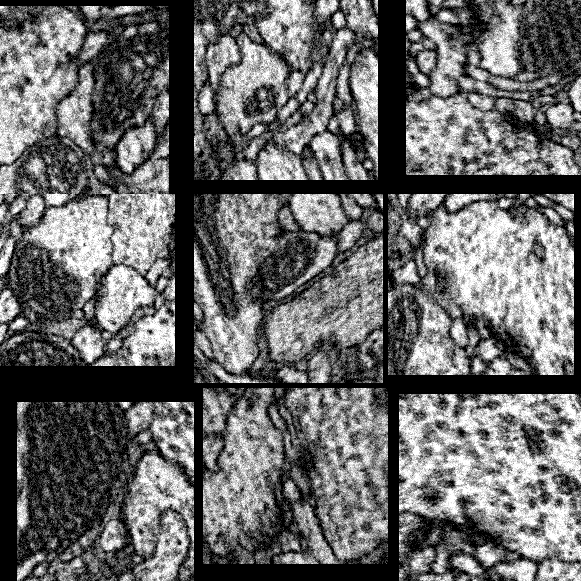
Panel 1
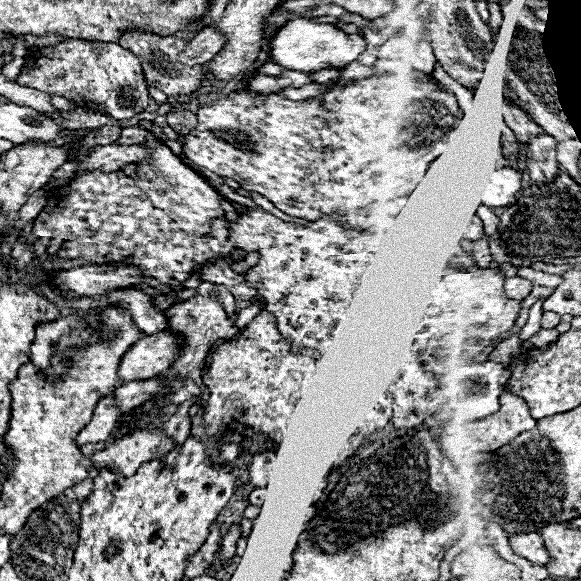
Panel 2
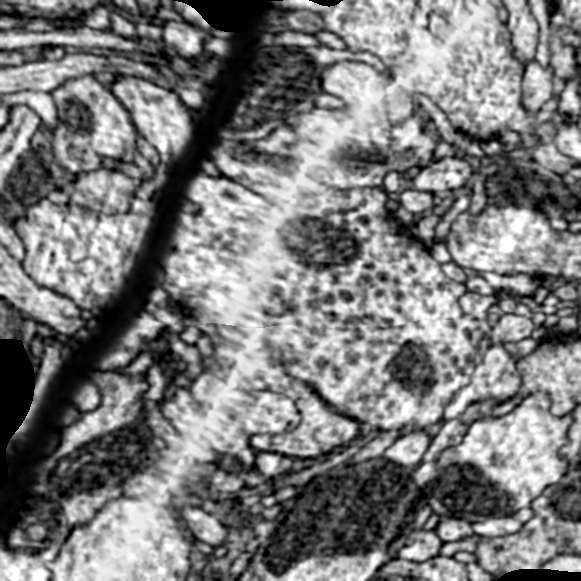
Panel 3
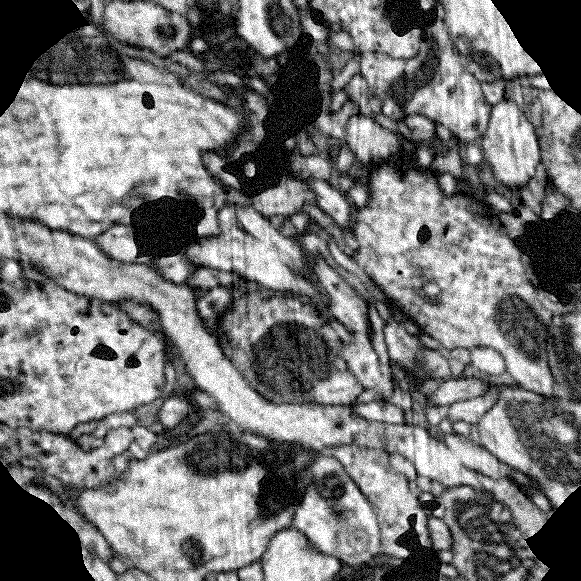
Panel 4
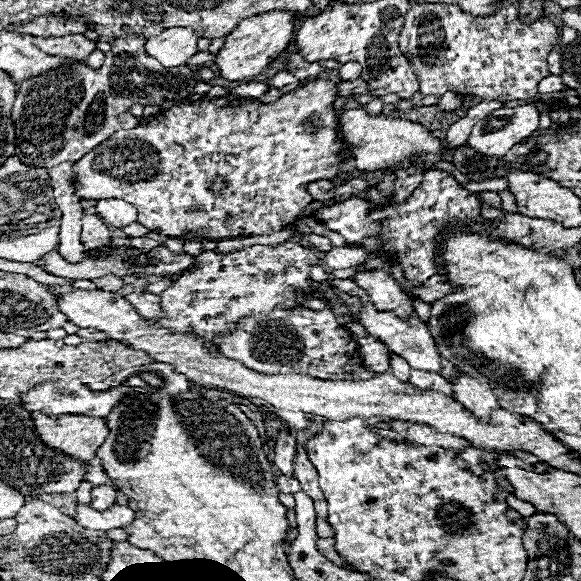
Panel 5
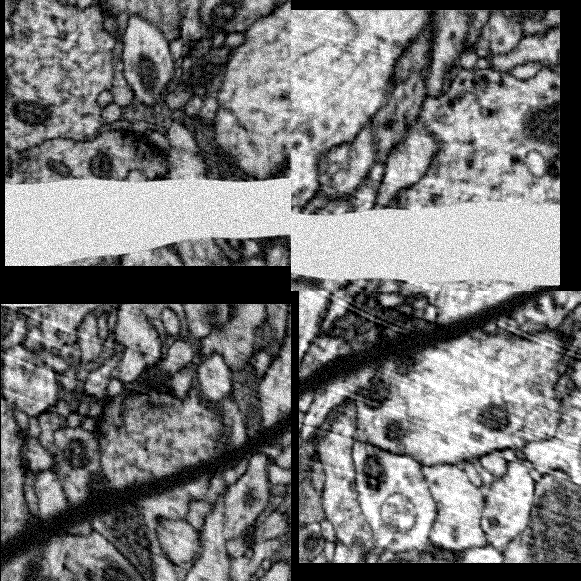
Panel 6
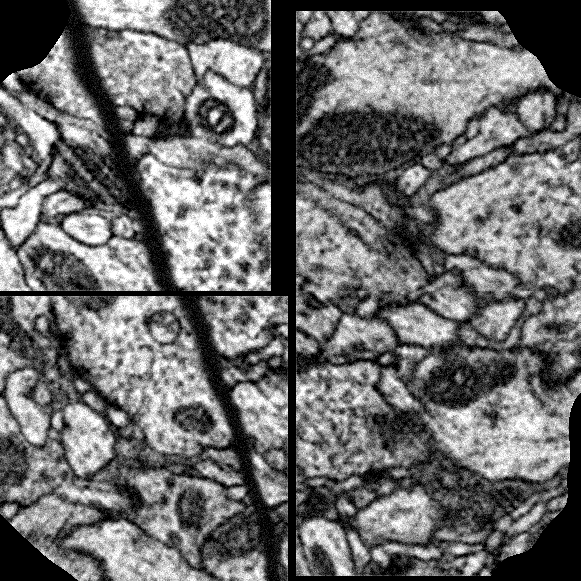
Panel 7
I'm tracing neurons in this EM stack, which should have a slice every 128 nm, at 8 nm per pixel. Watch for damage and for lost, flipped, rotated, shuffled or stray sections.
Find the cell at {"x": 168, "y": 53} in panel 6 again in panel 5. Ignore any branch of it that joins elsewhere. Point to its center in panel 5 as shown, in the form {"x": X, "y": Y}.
{"x": 494, "y": 136}

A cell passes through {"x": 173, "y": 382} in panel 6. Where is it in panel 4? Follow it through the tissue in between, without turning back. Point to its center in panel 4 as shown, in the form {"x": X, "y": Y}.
{"x": 358, "y": 195}

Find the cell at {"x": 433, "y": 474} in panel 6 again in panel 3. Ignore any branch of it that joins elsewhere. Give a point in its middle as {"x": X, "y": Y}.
{"x": 496, "y": 377}

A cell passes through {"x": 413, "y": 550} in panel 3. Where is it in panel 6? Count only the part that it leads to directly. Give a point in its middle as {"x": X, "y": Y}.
{"x": 507, "y": 512}

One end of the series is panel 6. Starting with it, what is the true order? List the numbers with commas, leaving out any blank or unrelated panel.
6, 4, 5, 7, 2, 1, 3

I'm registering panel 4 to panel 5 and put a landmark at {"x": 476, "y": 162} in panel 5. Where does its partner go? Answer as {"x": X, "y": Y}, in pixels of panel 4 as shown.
{"x": 252, "y": 51}

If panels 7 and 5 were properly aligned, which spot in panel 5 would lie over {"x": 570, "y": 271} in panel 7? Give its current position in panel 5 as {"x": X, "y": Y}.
{"x": 478, "y": 497}

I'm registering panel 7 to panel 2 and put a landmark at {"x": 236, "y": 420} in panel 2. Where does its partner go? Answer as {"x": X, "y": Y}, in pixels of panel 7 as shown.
{"x": 414, "y": 232}

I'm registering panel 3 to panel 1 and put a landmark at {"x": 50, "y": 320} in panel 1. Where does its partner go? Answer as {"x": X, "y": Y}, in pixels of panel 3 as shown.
{"x": 440, "y": 479}

